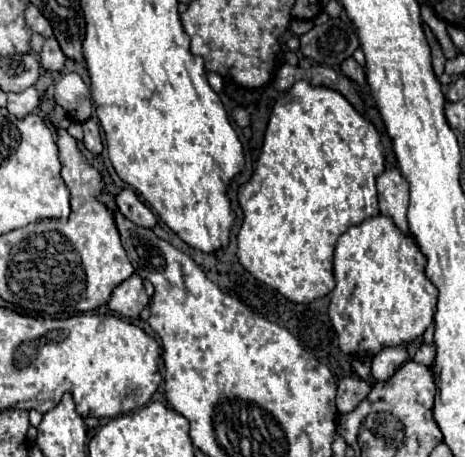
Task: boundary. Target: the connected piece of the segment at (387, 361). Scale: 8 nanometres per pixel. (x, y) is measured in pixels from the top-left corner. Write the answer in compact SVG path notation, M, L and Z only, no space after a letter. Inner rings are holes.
M398 346L398 348L386 348L382 352L378 352L372 358L372 378L376 382L386 382L386 378L390 378L408 358L406 346Z

